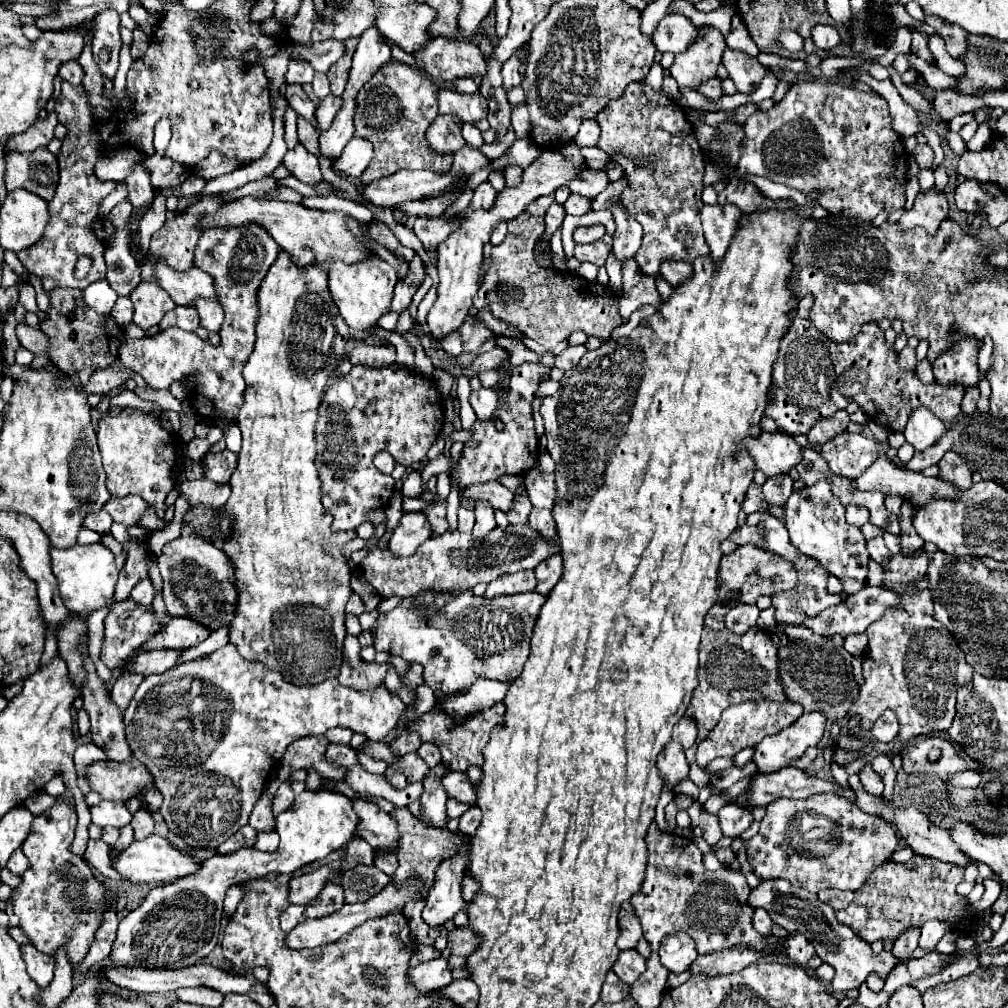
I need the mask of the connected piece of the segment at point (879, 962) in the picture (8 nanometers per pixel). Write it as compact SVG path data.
M762 879L760 885L756 889L752 889L752 893L748 897L748 905L764 907L770 913L772 921L782 925L788 933L794 933L794 931L804 933L812 941L812 945L814 945L816 953L822 957L822 961L836 969L836 975L830 983L832 991L836 991L836 993L842 993L852 987L858 989L870 973L878 973L882 979L886 979L890 969L898 963L898 959L888 951L882 951L878 957L876 955L872 957L870 945L866 941L862 941L858 935L854 935L850 927L838 923L836 911L828 903L822 903L816 893L804 891L804 889L794 889L792 883L788 883L784 879Z

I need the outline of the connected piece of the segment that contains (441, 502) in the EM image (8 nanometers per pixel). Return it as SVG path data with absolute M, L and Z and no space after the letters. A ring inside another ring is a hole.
M436 497L436 499L424 509L424 515L426 515L428 521L430 521L432 537L442 535L444 529L448 529L448 521L446 521L446 499Z

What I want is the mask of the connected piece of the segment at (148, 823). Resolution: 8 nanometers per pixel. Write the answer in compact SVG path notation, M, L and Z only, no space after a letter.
M140 807L140 809L134 813L134 817L132 817L132 823L130 823L130 825L134 827L134 837L136 837L136 839L148 837L148 835L152 833L152 829L154 829L152 813L150 813L148 809Z

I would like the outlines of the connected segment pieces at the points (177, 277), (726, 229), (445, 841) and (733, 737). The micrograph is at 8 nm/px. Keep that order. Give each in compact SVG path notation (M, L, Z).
M164 261L156 265L156 279L176 305L192 305L194 299L216 299L216 285L206 271L192 267L190 271L174 271Z
M704 205L700 217L706 243L710 245L710 259L720 263L738 231L742 211L736 205Z
M394 807L392 811L392 819L396 819L398 823L398 831L400 831L400 843L398 843L398 851L396 851L396 857L398 857L398 869L392 877L394 883L402 885L406 883L406 879L412 875L412 873L418 873L418 877L424 879L426 883L426 889L432 885L434 881L434 871L436 867L440 865L442 859L446 857L452 857L456 847L460 843L464 843L468 837L462 835L462 833L452 833L448 829L436 829L436 827L426 827L422 825L412 813L408 807Z
M746 701L740 705L732 705L728 707L720 721L716 723L716 727L708 733L708 737L698 745L696 749L696 763L706 769L706 765L716 759L716 757L732 757L734 753L738 753L740 749L746 747L754 747L756 743L760 743L766 735L776 735L782 729L786 729L788 725L792 725L800 715L804 713L804 709L798 703L776 703L776 701Z

